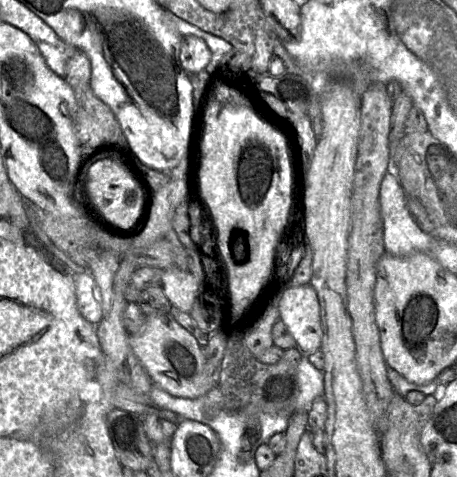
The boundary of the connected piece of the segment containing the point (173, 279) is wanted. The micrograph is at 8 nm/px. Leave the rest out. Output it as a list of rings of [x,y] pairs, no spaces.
[[[179,268],[162,269],[162,287],[172,306],[190,313],[194,302],[200,301],[204,288],[189,271]]]

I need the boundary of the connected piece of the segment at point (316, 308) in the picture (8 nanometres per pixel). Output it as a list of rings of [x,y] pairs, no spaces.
[[[310,284],[287,288],[280,296],[279,312],[279,318],[304,355],[321,348],[324,334],[321,307],[318,295]]]

